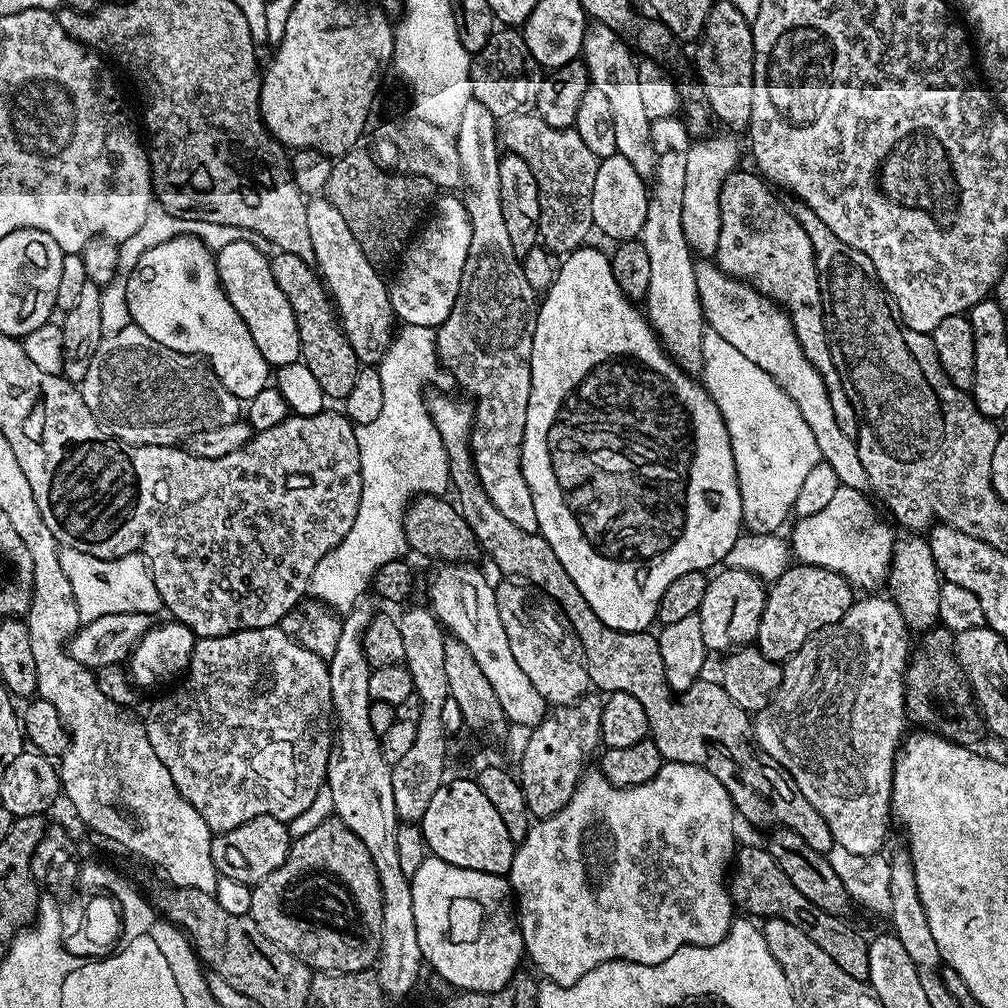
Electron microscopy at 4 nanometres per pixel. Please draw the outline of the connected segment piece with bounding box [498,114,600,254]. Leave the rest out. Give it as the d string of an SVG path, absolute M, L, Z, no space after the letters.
M535 114L507 117L499 125L498 140L503 147L504 144L508 147L505 149L511 155L521 156L526 166L534 170L540 199L539 243L553 254L576 251L587 241L584 239L594 232L592 199L600 160L590 146L582 142L575 128L546 126L546 122Z

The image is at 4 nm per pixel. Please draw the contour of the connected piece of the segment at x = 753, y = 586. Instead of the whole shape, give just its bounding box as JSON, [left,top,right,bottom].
[698,567,766,654]

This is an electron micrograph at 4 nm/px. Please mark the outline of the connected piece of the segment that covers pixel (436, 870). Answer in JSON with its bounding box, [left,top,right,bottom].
[411,855,525,992]

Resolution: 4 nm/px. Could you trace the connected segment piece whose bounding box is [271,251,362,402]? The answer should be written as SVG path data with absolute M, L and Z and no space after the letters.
M277 251L275 255L271 257L274 282L278 282L282 294L286 294L286 302L290 302L290 310L294 310L294 322L298 322L300 360L310 366L325 397L329 401L342 402L354 387L354 378L358 378L362 365L340 328L332 297L328 295L317 269L309 261L289 252Z

